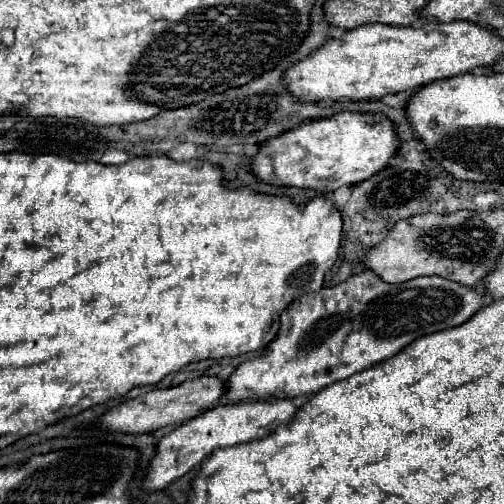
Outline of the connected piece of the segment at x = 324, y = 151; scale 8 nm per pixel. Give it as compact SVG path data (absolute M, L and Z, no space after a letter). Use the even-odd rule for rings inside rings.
M343 110L331 118L305 122L277 138L267 140L253 158L253 174L269 184L297 186L329 194L339 186L353 186L381 172L399 154L399 148L401 138L397 128L385 114Z

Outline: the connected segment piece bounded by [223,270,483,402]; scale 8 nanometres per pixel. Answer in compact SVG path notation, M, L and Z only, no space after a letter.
M371 270L353 274L349 280L337 286L325 286L319 292L309 292L293 300L279 318L281 324L277 338L265 348L261 356L243 362L235 370L235 374L229 376L227 396L223 398L223 402L265 398L265 396L297 398L315 394L333 382L349 378L387 358L393 358L405 346L409 346L413 340L425 334L461 326L481 308L483 308L483 294L479 290L471 290L441 276L421 276L401 284L387 284L379 280L379 276L375 276Z

